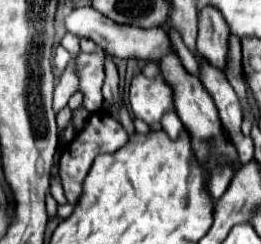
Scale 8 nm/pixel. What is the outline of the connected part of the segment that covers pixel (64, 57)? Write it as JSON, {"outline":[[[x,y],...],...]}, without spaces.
{"outline":[[[57,47],[55,49],[55,57],[53,57],[53,61],[55,61],[55,67],[59,69],[59,71],[63,71],[65,67],[67,67],[67,63],[71,61],[71,53],[65,49],[65,47]]]}

